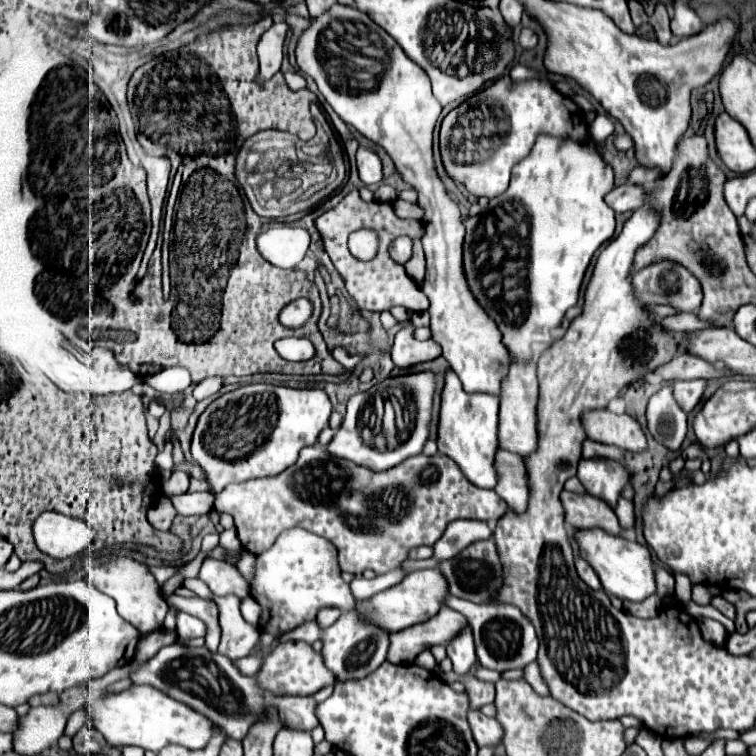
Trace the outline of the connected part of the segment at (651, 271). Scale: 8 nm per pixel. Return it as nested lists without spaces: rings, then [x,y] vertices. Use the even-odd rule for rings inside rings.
[[[670,261],[654,263],[638,271],[632,277],[632,289],[640,303],[668,305],[668,307],[674,307],[678,313],[696,313],[702,303],[702,289],[698,279],[694,279],[694,275],[690,275],[690,271],[682,269],[678,263],[670,263]]]

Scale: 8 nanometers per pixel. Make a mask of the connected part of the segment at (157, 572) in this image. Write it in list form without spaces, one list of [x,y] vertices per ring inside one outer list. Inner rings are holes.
[[[152,567],[152,573],[160,585],[164,585],[174,575],[178,575],[178,571],[180,571],[180,567]]]

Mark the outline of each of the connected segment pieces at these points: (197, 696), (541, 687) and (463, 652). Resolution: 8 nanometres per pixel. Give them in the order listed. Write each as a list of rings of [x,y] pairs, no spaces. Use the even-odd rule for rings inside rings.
[[[182,643],[166,645],[130,677],[132,683],[148,683],[172,699],[182,701],[198,713],[210,717],[232,739],[242,741],[250,725],[264,715],[266,693],[256,687],[252,677],[242,675],[228,657],[212,653],[206,647],[190,647]]]
[[[536,661],[530,663],[528,667],[524,667],[524,681],[528,681],[530,687],[532,687],[536,693],[548,695],[548,687],[546,687],[540,671],[538,671],[538,663],[536,663]]]
[[[464,629],[446,647],[448,647],[448,657],[452,659],[454,671],[458,675],[464,675],[474,667],[476,653],[474,653],[474,641],[472,641],[472,631],[470,629]]]

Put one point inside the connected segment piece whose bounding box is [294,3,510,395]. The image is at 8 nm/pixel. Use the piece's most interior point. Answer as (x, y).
(362, 72)

